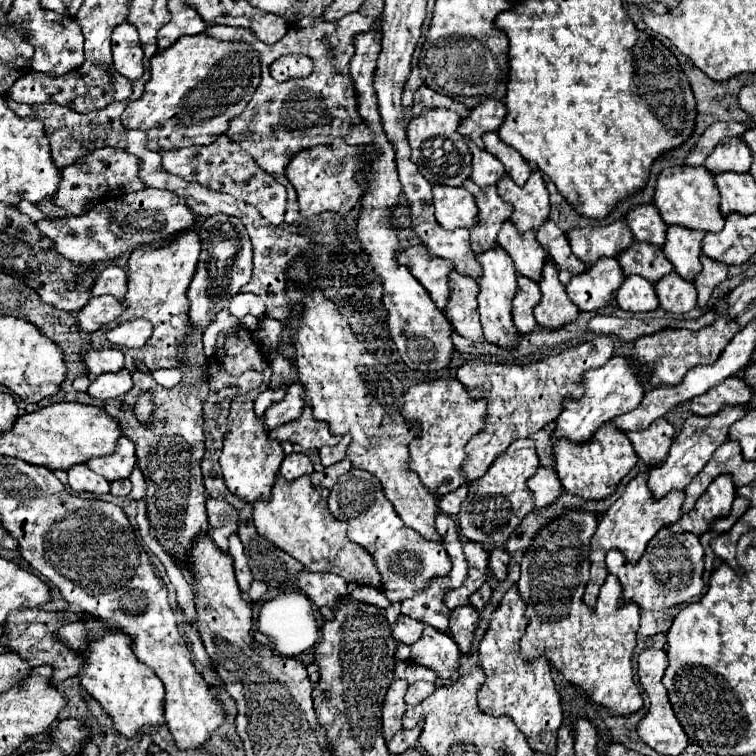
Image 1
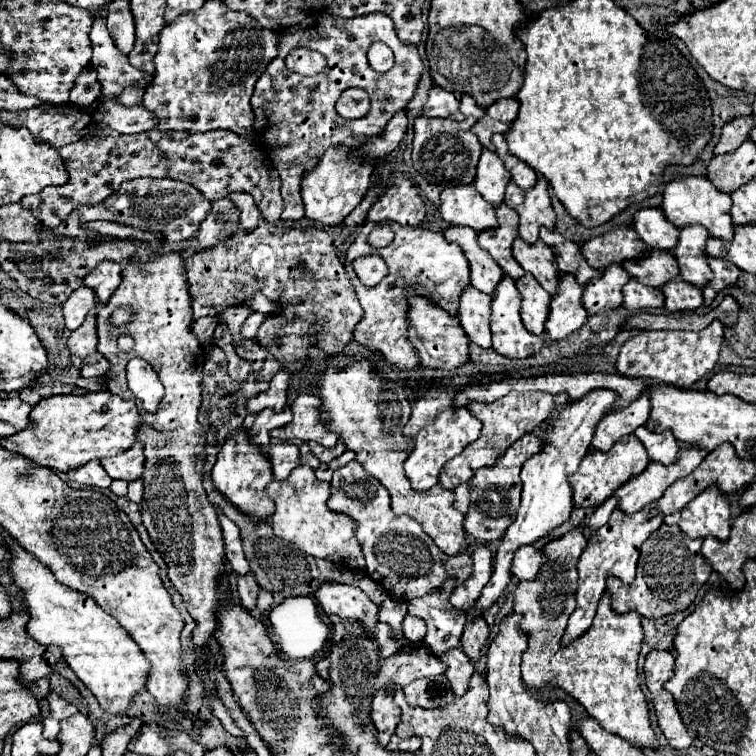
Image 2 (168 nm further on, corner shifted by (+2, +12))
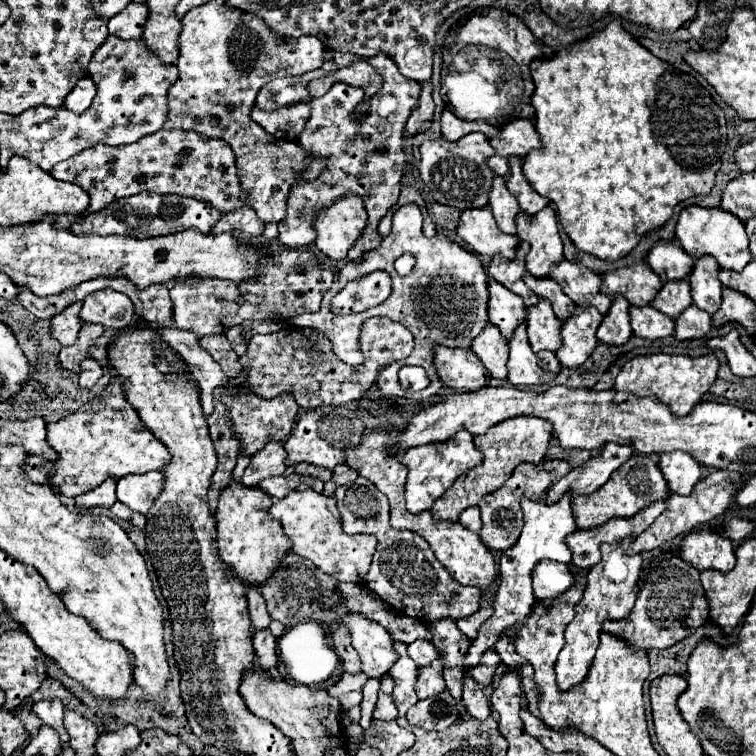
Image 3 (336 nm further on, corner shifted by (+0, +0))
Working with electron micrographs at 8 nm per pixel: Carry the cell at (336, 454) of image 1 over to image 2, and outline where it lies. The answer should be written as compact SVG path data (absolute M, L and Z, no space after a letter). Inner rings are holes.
M339 440L337 446L325 448L325 446L317 444L317 442L309 442L309 448L311 448L311 452L313 452L321 462L331 462L333 458L337 458L337 456L345 450L345 444L343 444L343 440Z

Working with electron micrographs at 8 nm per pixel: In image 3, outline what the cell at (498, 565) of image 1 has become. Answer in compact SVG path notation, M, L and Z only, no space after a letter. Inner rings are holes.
M541 560L533 570L533 590L539 600L561 596L573 584L575 584L575 576L565 564Z

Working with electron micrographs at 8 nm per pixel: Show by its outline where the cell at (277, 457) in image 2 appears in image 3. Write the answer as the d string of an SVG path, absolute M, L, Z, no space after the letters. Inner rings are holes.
M291 474L291 476L275 476L275 478L265 478L259 488L263 492L267 492L271 498L285 498L285 494L289 494L291 490L295 490L299 486L299 476Z

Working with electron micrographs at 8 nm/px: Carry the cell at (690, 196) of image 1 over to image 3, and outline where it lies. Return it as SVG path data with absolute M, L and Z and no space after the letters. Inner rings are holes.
M689 206L683 208L679 222L677 222L677 242L681 248L693 256L713 256L721 268L729 268L735 272L741 272L745 264L749 264L751 252L749 252L749 238L745 234L745 226L737 216L721 210L721 208L701 208L701 206Z

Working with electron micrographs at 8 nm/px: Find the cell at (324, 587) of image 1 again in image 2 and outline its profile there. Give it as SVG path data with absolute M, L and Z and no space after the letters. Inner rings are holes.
M323 582L313 596L325 610L325 614L337 614L343 620L357 620L367 632L373 632L379 608L359 588Z

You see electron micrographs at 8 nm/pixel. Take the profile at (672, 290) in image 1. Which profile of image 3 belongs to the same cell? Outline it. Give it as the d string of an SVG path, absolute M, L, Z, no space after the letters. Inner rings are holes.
M697 306L685 310L679 320L675 320L675 338L677 340L697 340L705 338L711 330L711 316L701 312Z

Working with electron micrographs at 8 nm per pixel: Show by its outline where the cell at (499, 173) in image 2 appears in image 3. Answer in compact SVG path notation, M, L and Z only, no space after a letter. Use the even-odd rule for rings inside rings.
M495 176L493 190L489 198L489 208L497 220L497 226L503 234L515 234L515 216L521 212L517 198L507 190L505 180Z

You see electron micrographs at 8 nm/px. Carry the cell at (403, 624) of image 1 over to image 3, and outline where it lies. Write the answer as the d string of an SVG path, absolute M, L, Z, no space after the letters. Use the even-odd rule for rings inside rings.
M415 640L415 644L409 644L407 654L415 660L417 666L429 666L433 660L437 660L437 648L425 640Z

